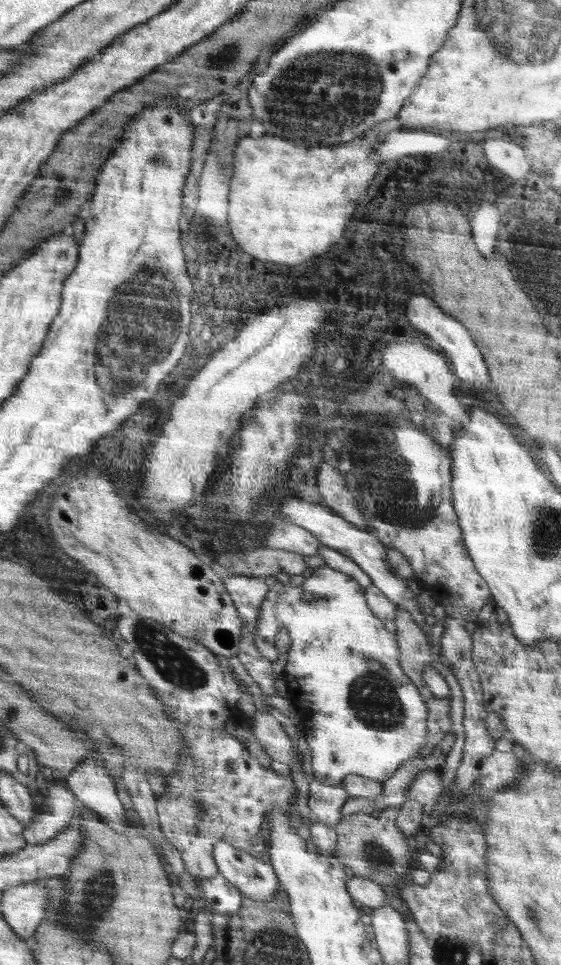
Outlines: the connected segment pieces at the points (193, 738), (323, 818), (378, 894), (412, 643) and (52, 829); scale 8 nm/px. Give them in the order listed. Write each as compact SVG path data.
M182 724L182 731L189 751L183 754L179 773L175 774L171 786L158 798L159 813L163 832L182 853L188 873L206 880L220 874L220 866L215 858L215 847L220 842L227 841L233 846L243 848L254 857L265 854L260 824L272 809L280 809L289 820L289 806L295 805L296 787L291 775L280 775L270 767L260 765L260 762L250 756L244 742L225 730Z
M316 778L309 781L309 806L314 820L336 828L341 819L341 808L350 798L341 784L324 784Z
M350 878L348 884L346 884L346 889L348 889L350 897L361 902L361 905L364 905L369 910L380 908L380 906L397 908L396 896L386 895L383 887L376 884L376 882L366 880L366 878Z
M397 608L394 619L395 634L399 650L404 650L404 658L399 658L399 662L404 662L404 670L408 670L408 678L416 686L424 686L426 685L424 670L432 666L432 658L426 636L416 623L406 609Z
M68 779L65 784L60 783L58 780L54 781L55 783L50 786L48 797L41 808L41 814L38 816L38 820L26 826L25 835L28 845L42 845L56 838L61 832L64 832L73 824L73 820L78 815L79 809L76 806L78 804L78 798L76 793L70 788Z

